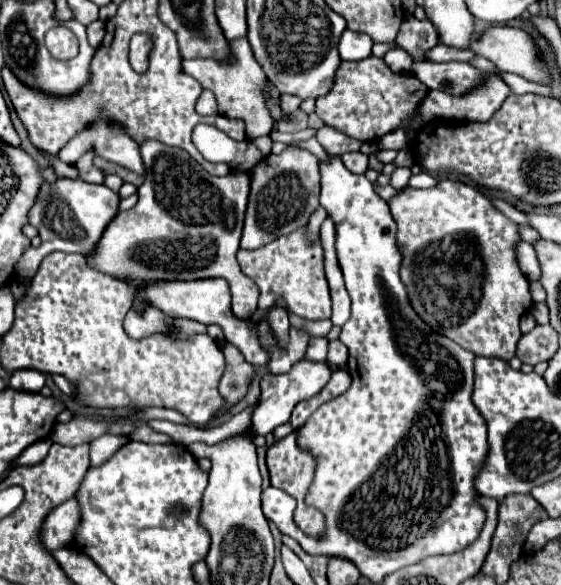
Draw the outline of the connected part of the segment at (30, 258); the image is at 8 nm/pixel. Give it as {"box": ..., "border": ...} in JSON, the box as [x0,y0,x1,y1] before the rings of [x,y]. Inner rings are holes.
{"box":[17,178,121,276],"border":[[[59,178],[57,184],[45,184],[41,196],[37,198],[37,204],[33,206],[33,212],[29,212],[29,224],[33,224],[39,230],[43,242],[39,248],[25,250],[25,254],[17,264],[17,272],[21,276],[33,276],[43,256],[55,250],[75,252],[83,256],[93,254],[107,224],[117,216],[119,202],[121,202],[119,194],[103,184],[89,184],[83,180],[69,180],[69,178]]]}

